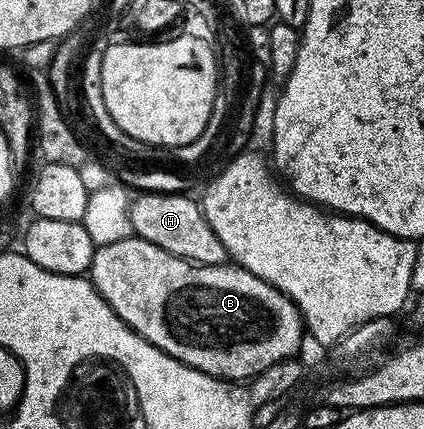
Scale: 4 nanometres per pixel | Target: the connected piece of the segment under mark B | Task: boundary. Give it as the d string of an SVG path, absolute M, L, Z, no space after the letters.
M129 237L114 241L114 245L96 248L90 278L96 292L114 313L118 313L118 317L122 317L122 321L126 321L126 325L130 325L130 329L162 349L162 353L215 379L251 381L270 369L270 365L293 358L300 342L306 339L304 316L294 301L274 289L274 285L262 281L262 277L254 277L254 273L231 261L218 265L191 263L174 253L166 253L166 249L150 241Z

